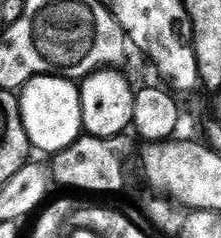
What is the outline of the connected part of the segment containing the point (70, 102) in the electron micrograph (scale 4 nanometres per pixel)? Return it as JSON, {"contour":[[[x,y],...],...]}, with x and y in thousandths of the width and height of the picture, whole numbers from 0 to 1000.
{"contour":[[[163,319],[122,340],[86,387],[95,492],[122,546],[122,580],[154,626],[217,647],[253,647],[303,630],[376,567],[367,517],[367,378],[335,340],[290,319]]]}

